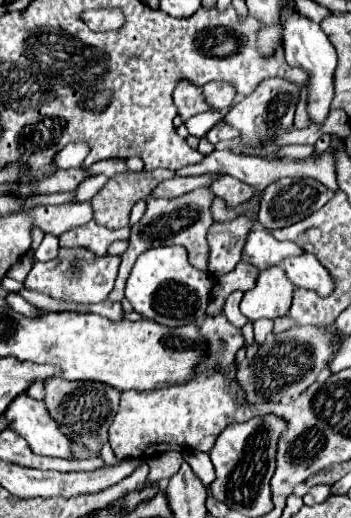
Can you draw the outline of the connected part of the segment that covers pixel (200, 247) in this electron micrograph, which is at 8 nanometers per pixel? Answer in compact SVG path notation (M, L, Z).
M199 188L193 190L181 198L147 198L147 212L143 214L143 218L131 228L131 238L129 238L129 246L121 258L121 266L119 266L119 276L115 280L115 288L109 294L109 300L113 302L121 302L123 300L123 292L125 292L125 282L129 278L129 272L135 264L135 260L139 258L139 254L143 254L145 250L149 250L151 246L173 246L173 244L181 244L187 248L189 252L189 262L195 264L199 270L207 270L207 260L209 260L209 244L207 244L207 230L213 224L213 216L209 212L209 204L213 202L213 190L209 188Z

